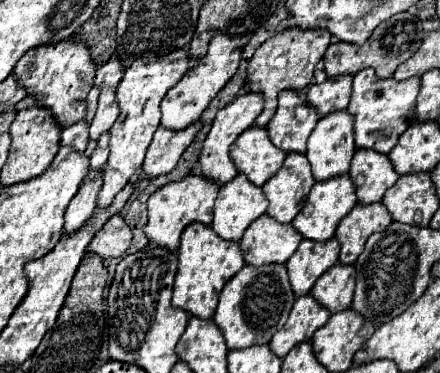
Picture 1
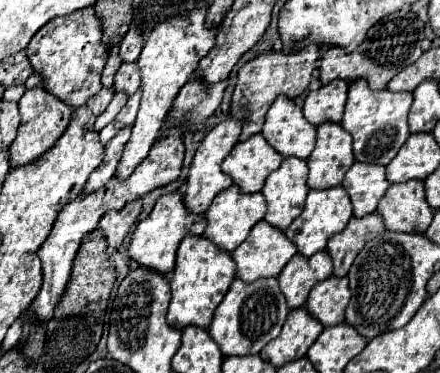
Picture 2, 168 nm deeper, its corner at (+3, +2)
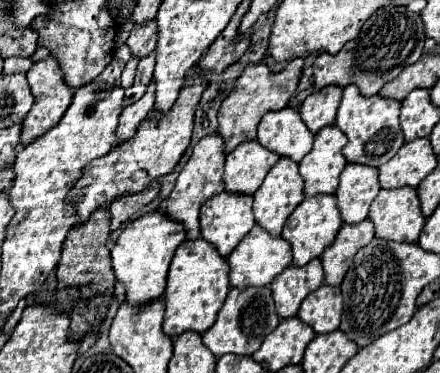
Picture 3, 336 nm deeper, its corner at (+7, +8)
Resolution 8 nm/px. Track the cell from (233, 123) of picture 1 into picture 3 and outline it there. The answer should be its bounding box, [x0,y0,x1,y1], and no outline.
[165,134,225,240]

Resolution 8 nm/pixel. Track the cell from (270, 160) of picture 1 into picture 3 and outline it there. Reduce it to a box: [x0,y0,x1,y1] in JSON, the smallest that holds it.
[223,140,279,194]

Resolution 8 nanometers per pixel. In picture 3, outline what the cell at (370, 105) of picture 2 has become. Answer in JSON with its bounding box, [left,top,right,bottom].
[335,84,405,166]

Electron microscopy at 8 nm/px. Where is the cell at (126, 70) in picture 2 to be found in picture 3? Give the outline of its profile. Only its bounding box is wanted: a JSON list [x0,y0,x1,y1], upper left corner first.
[127,22,157,60]

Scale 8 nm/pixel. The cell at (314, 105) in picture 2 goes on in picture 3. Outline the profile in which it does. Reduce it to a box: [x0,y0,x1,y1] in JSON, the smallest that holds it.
[299,86,343,134]

